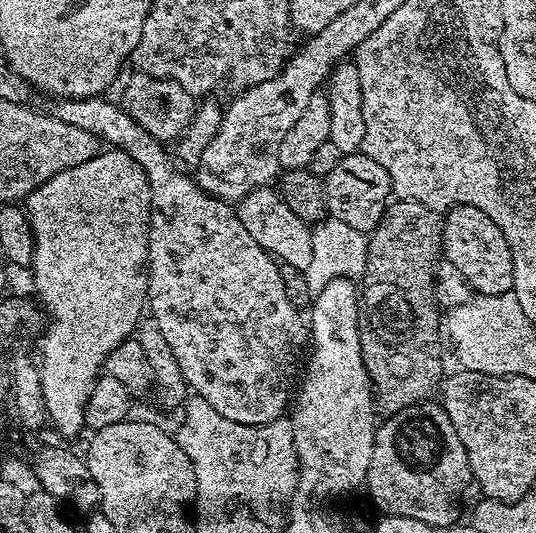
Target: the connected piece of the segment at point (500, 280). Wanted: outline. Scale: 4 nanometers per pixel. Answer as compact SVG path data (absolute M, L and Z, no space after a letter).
M453 205L451 209L443 214L444 219L444 241L443 256L472 286L477 294L482 296L502 295L512 292L512 280L514 279L514 263L510 255L510 243L506 243L506 235L478 207L469 205Z

